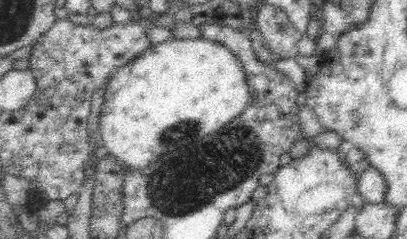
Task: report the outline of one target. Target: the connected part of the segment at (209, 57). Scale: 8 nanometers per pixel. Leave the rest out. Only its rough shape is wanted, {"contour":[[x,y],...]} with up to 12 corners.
{"contour":[[164,40],[117,68],[99,117],[124,169],[248,106],[242,64]]}

